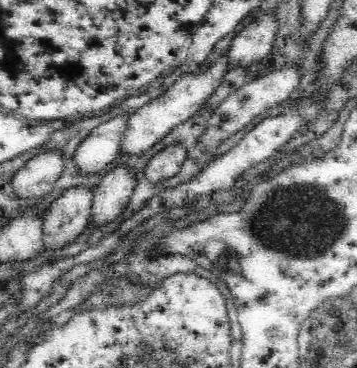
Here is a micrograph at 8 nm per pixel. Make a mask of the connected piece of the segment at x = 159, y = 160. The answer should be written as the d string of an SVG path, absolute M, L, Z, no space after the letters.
M172 145L155 154L144 170L148 185L157 185L167 178L176 176L185 158L186 149L182 145Z

